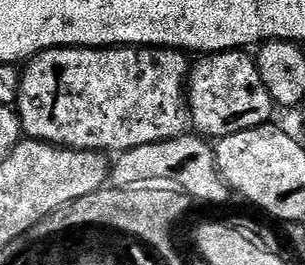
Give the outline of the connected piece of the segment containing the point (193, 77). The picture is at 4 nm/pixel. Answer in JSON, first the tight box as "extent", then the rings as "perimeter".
{"extent":[186,49,273,139],"perimeter":[[[227,49],[221,53],[205,53],[191,62],[186,78],[186,100],[191,128],[199,136],[219,139],[273,120],[270,91],[266,91],[266,83],[258,75],[255,60],[246,54],[239,49]]]}

